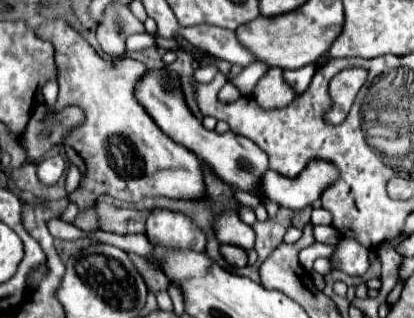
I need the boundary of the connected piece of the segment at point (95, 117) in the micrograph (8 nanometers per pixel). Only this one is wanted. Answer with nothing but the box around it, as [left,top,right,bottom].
[35,19,205,211]

